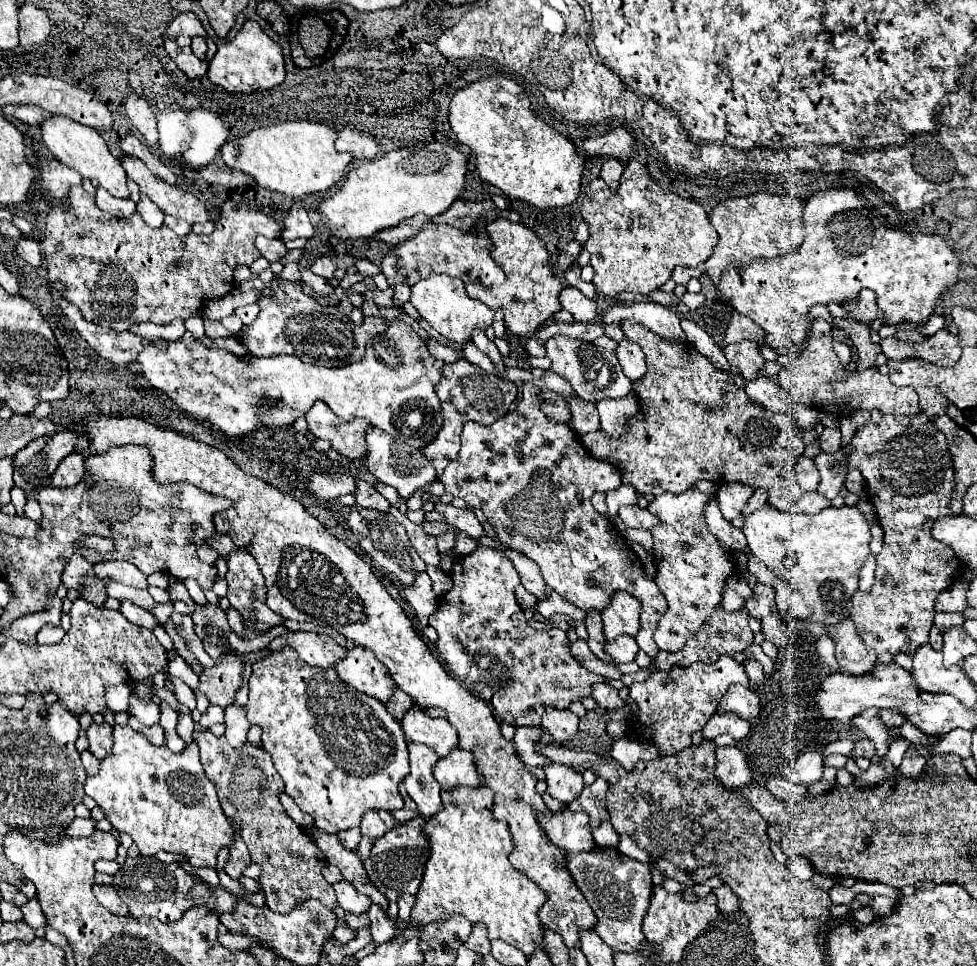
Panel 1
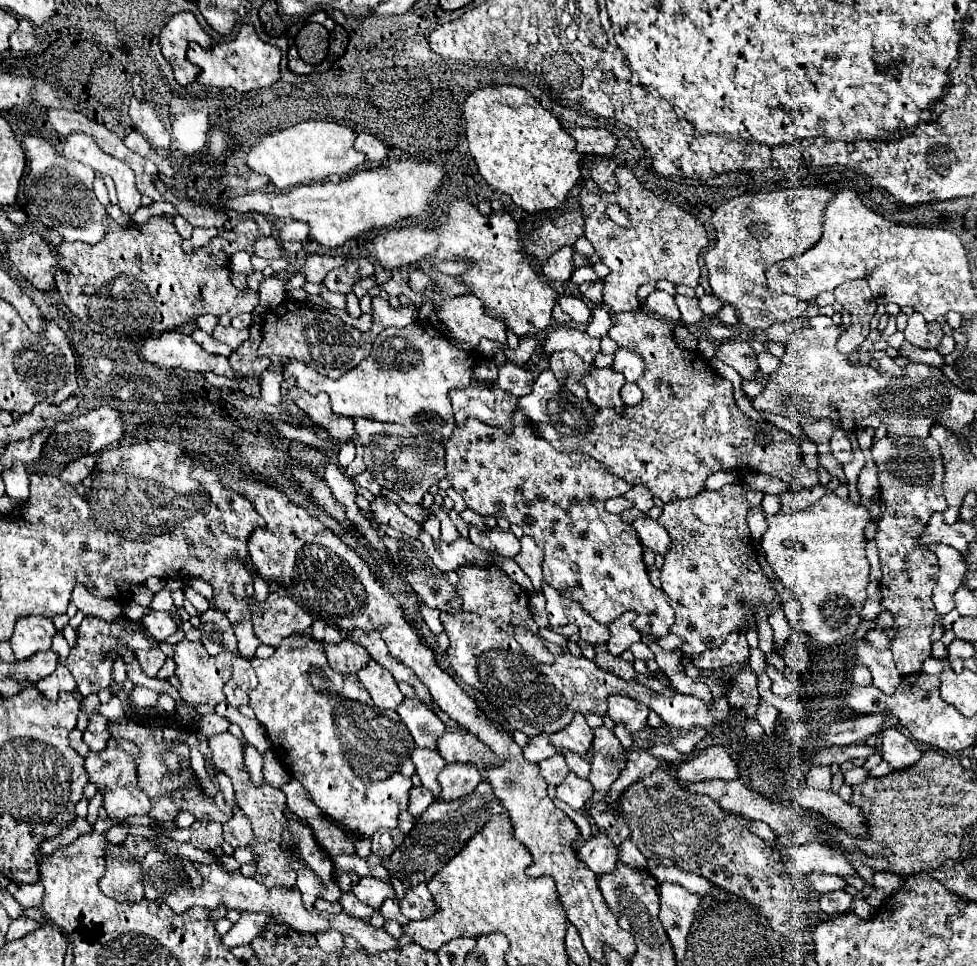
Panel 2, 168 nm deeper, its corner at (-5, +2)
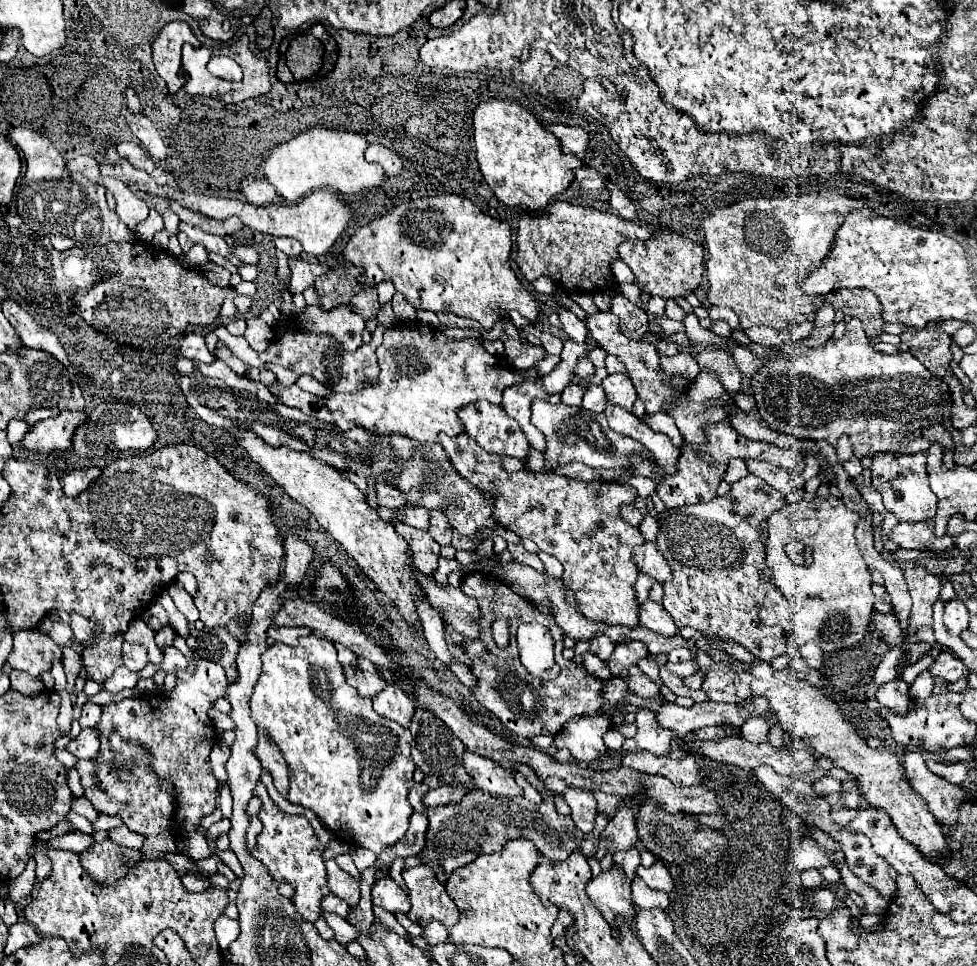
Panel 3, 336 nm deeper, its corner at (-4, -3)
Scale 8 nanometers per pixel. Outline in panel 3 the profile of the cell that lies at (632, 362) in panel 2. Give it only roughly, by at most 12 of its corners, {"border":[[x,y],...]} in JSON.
{"border":[[628,374],[606,376],[606,398],[612,404],[632,410],[636,400]]}

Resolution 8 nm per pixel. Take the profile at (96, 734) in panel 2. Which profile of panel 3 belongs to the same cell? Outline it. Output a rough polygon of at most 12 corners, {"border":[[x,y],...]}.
{"border":[[82,728],[68,750],[80,760],[94,758],[100,748],[96,728]]}

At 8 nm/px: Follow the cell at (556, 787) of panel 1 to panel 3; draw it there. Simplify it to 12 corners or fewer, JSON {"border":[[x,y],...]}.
{"border":[[564,790],[572,820],[582,832],[594,828],[596,800],[586,790]]}

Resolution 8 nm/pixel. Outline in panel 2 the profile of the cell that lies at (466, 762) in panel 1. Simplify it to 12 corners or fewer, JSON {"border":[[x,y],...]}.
{"border":[[445,765],[441,799],[469,795],[481,773],[475,765]]}

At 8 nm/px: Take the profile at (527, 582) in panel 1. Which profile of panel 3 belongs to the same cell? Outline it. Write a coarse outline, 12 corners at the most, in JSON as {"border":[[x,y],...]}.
{"border":[[604,634],[590,638],[590,652],[608,660],[614,642]]}

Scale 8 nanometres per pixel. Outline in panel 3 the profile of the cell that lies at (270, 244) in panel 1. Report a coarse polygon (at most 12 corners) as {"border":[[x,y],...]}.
{"border":[[234,246],[244,264],[258,264],[260,254],[252,246]]}

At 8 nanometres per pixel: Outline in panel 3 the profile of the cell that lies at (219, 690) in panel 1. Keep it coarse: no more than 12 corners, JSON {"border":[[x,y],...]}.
{"border":[[196,652],[166,696],[104,706],[172,782],[182,834],[216,808],[208,718],[228,680]]}

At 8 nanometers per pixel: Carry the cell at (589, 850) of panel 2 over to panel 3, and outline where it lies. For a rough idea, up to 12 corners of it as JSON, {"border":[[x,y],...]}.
{"border":[[612,864],[590,878],[588,898],[608,920],[634,914],[630,878]]}

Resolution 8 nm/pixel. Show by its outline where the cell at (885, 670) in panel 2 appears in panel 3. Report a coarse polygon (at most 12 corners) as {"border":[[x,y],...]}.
{"border":[[892,680],[878,688],[876,700],[896,712],[908,710],[908,684]]}

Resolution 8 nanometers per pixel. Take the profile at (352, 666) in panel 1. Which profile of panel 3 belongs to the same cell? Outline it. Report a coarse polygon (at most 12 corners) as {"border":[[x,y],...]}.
{"border":[[400,686],[372,698],[380,716],[408,726],[414,702]]}

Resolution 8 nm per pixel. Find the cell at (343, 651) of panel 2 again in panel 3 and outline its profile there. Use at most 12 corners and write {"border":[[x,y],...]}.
{"border":[[366,658],[344,666],[344,676],[364,696],[386,688],[380,670]]}

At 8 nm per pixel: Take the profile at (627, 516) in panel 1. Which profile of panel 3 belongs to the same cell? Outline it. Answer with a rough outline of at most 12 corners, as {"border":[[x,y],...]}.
{"border":[[654,542],[634,550],[634,562],[656,582],[668,582],[670,564]]}

